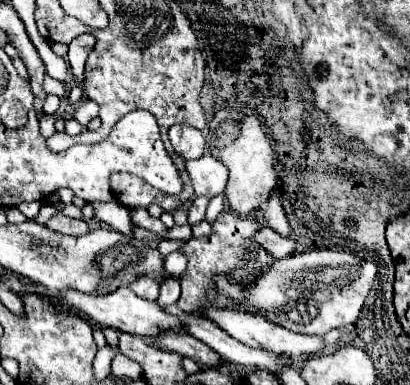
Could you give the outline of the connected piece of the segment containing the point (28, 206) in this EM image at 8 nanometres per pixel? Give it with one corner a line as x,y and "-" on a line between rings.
22,202
22,204
18,206
18,210
20,210
28,220
34,220
34,218
38,216
40,208
42,208
42,202

